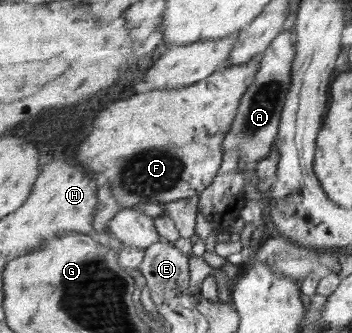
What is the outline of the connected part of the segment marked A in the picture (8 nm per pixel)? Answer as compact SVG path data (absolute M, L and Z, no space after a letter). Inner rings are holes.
M283 30L259 57L261 65L256 79L242 98L236 119L223 143L225 153L230 153L238 147L242 164L265 160L272 153L274 143L278 139L282 110L285 109L287 96L293 84L293 65L297 57L297 45L292 41L292 32Z

